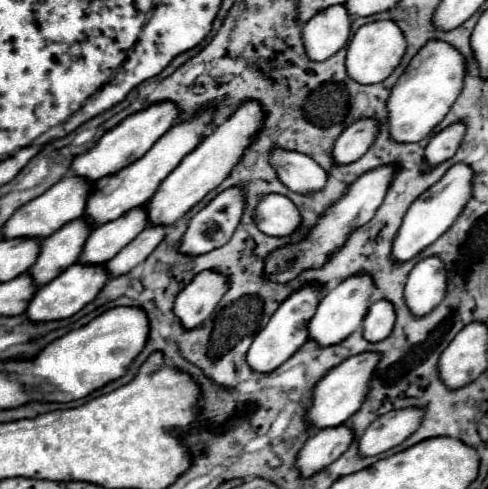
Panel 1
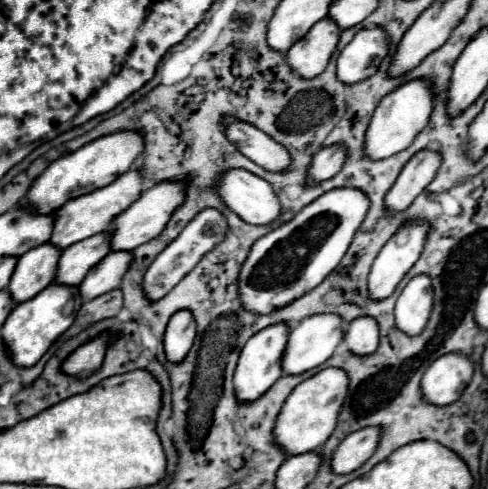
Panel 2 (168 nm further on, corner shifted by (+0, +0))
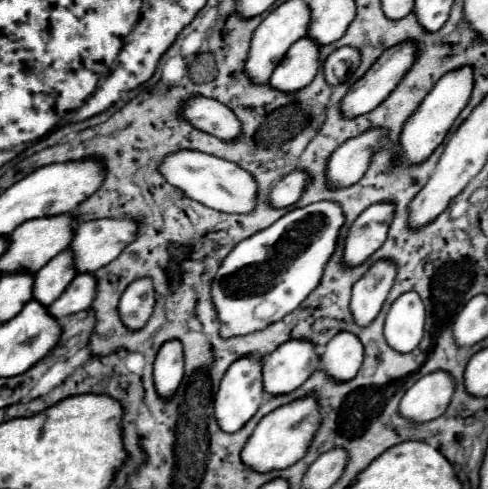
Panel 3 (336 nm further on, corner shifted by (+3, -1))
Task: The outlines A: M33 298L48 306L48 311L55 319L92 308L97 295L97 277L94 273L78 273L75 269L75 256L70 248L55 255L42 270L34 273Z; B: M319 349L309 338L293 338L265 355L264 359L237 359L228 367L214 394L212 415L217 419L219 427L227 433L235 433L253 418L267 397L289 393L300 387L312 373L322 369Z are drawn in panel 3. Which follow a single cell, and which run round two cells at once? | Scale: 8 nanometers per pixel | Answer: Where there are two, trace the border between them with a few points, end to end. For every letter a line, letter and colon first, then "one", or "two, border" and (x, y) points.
A: two, border (78, 273), (63, 290), (48, 306)
B: two, border (264, 359), (262, 361), (262, 389), (267, 396)

